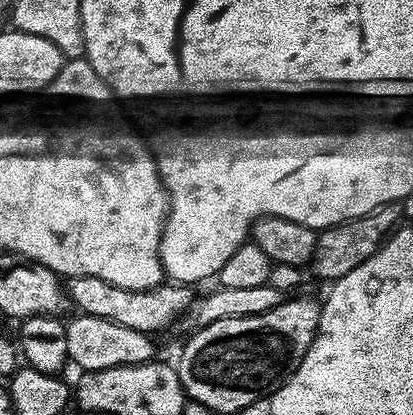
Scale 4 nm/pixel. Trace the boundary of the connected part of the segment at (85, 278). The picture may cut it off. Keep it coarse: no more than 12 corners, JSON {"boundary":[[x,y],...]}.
{"boundary":[[96,275],[64,288],[79,314],[151,335],[192,305],[189,288],[137,293]]}

